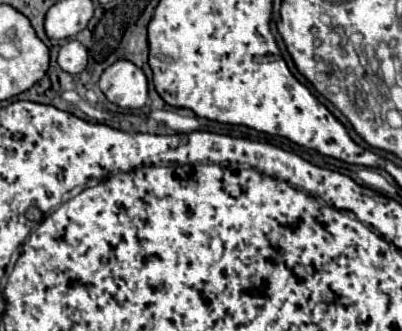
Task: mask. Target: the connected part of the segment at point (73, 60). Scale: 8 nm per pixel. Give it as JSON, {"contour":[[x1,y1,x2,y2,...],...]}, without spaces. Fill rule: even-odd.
{"contour":[[70,40,60,48,58,64,60,64,60,68,64,72,78,74,78,72,82,72,86,68,86,62,88,62,88,52,78,40]]}

